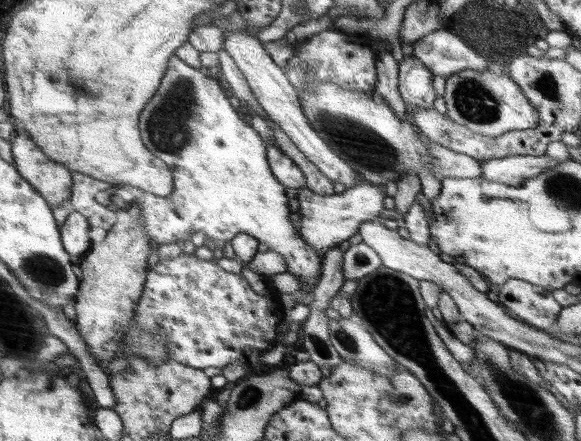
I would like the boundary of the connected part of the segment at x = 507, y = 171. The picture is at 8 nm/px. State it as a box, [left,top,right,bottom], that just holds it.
[481,154,561,186]

